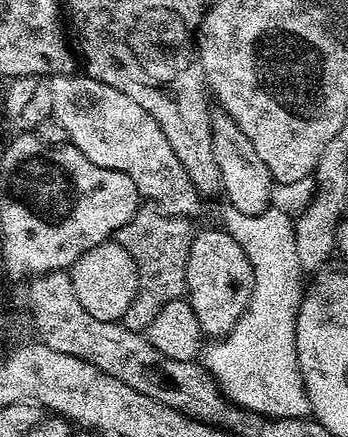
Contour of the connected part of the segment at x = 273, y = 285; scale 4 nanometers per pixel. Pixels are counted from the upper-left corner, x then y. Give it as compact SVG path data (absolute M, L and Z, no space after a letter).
M228 206L222 208L222 222L220 221L220 223L223 225L224 231L229 232L231 238L235 238L235 242L239 242L239 246L243 246L243 254L247 254L247 262L251 262L251 270L253 271L253 289L251 290L251 298L247 302L247 310L243 310L239 322L229 331L229 334L214 339L212 342L204 345L203 367L205 371L211 373L214 382L221 387L221 393L230 404L236 404L237 407L244 408L246 412L258 412L261 416L270 416L272 420L282 420L283 418L306 419L306 417L310 415L309 399L307 398L305 383L301 377L301 367L297 361L297 343L295 342L295 326L297 325L297 315L299 314L299 306L301 305L301 297L303 295L303 284L301 288L303 271L299 264L298 251L295 250L296 230L294 228L294 217L283 214L283 210L279 210L272 206L264 208L262 212L257 214L243 214L243 210L235 210Z

